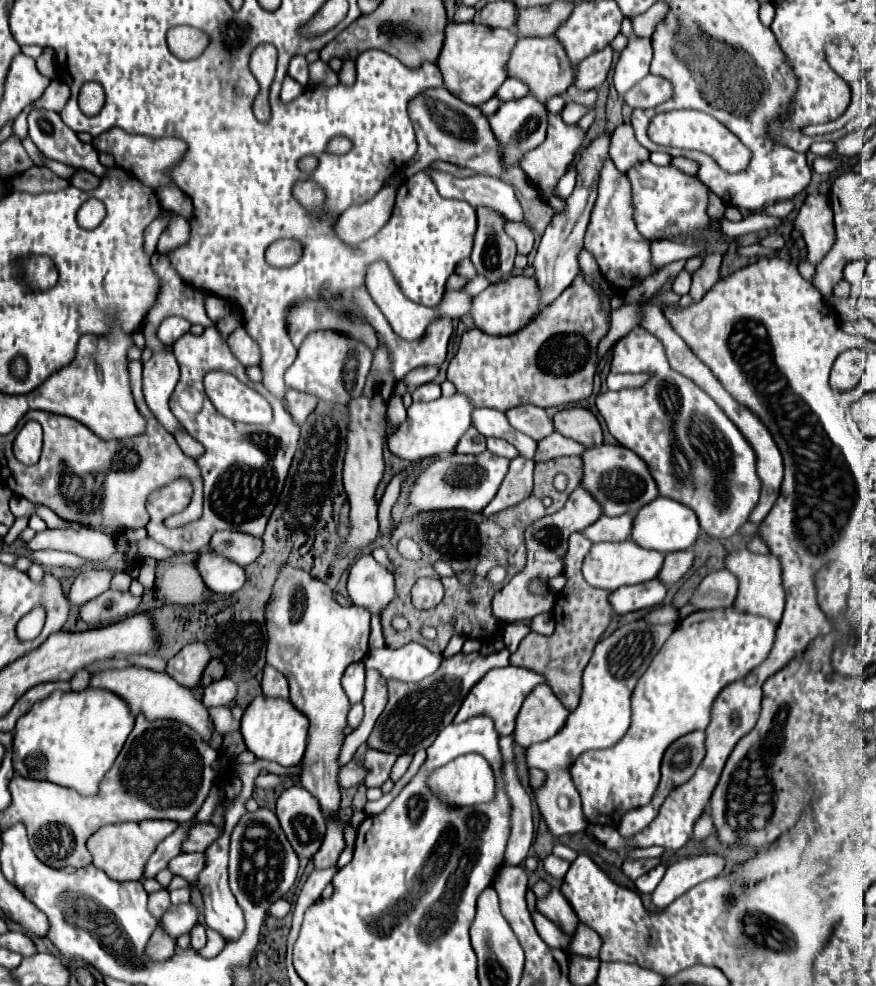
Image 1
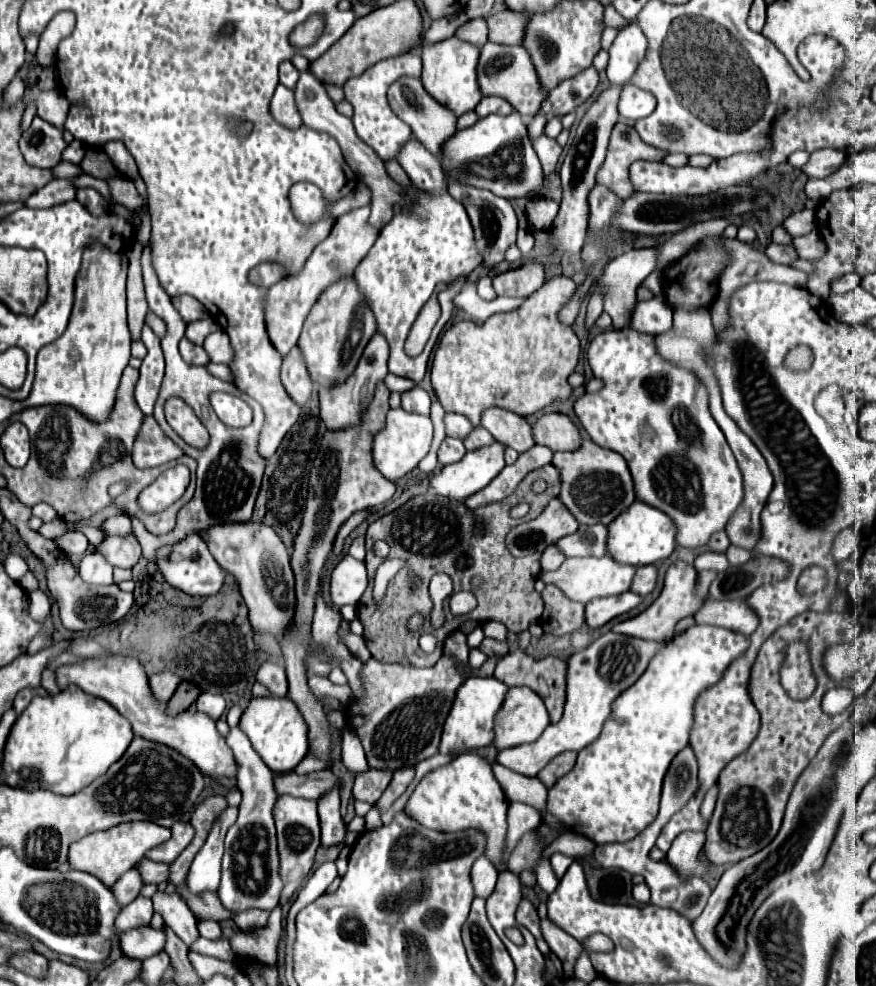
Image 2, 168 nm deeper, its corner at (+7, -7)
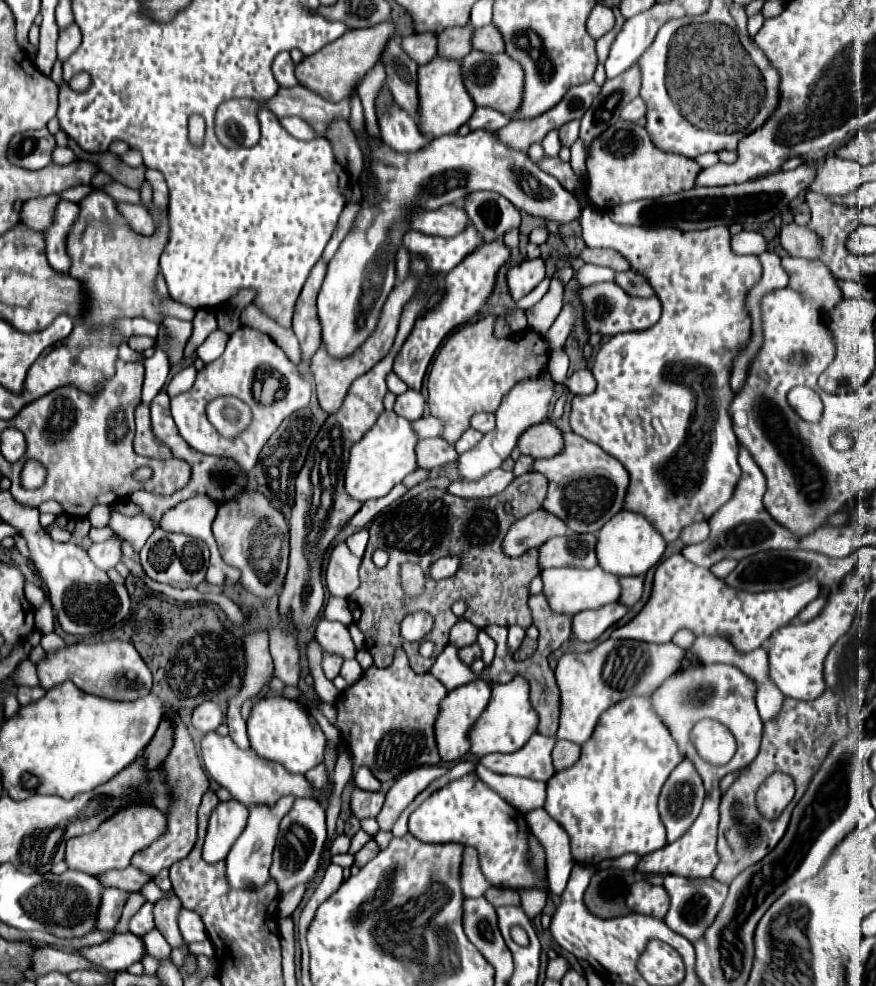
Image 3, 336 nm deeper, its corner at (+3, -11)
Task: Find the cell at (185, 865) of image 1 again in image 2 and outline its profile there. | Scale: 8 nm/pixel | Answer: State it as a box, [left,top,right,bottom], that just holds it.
[135,859,169,885]

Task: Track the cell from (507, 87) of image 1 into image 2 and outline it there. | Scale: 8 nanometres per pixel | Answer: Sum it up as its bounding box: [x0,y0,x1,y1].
[475,97,513,119]

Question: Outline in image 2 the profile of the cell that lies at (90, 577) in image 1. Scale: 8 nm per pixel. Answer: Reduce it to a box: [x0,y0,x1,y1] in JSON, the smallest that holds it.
[79,549,113,585]

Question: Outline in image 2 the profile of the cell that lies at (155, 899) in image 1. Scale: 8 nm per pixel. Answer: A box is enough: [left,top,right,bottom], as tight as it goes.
[117,897,153,931]

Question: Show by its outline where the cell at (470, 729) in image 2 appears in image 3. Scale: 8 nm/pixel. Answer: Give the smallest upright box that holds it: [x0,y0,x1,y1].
[437,679,491,763]

